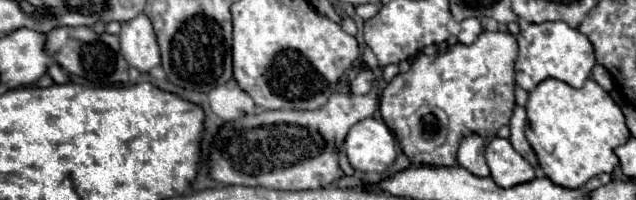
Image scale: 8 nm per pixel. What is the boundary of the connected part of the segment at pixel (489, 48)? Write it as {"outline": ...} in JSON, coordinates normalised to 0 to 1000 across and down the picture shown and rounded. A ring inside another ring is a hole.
{"outline":[[[759,155],[747,215],[715,215],[697,265],[662,275],[649,305],[640,365],[621,375],[599,465],[596,555],[643,805],[649,825],[715,825],[722,705],[728,705],[734,675],[750,665],[763,705],[772,705],[781,655],[800,615],[810,535],[810,295],[813,195],[803,165]],[[662,525],[693,535],[706,605],[719,605],[715,655],[706,665],[706,695],[681,765],[662,765],[643,695],[640,585],[649,575]]]}

